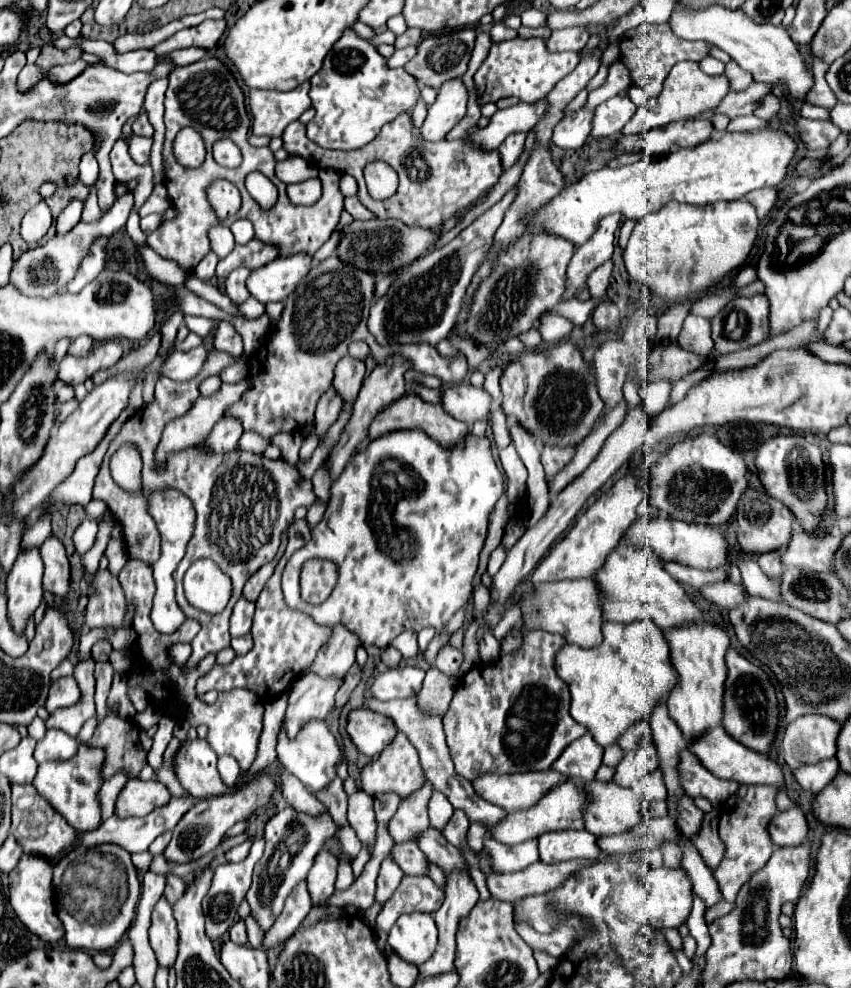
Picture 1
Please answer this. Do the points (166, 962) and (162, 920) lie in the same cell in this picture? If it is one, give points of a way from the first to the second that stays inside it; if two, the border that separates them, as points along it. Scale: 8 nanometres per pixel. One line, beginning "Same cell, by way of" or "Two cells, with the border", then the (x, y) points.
Same cell, by way of (166, 941)

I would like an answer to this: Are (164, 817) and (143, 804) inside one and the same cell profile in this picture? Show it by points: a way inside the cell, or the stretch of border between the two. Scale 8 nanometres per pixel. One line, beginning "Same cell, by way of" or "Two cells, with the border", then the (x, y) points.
Two cells, with the border (114, 815), (121, 818), (138, 817), (138, 819), (141, 819), (156, 811), (157, 808), (165, 807), (172, 797)

